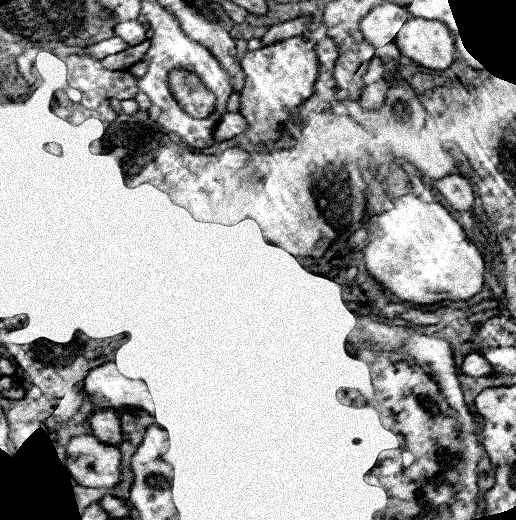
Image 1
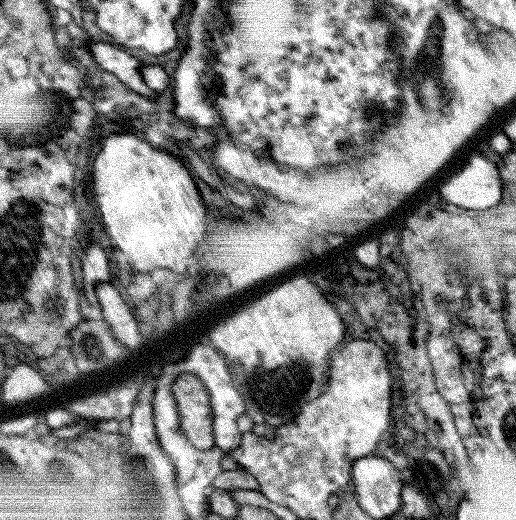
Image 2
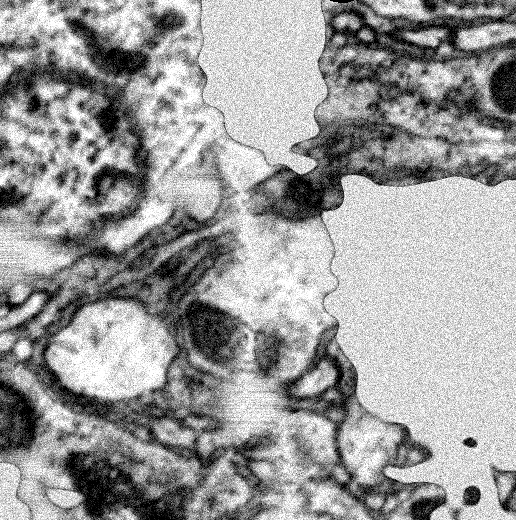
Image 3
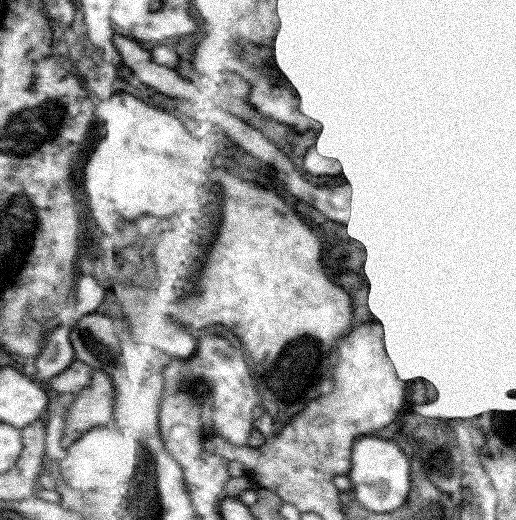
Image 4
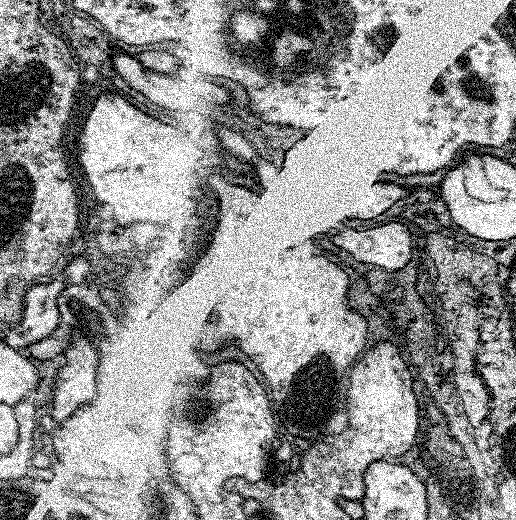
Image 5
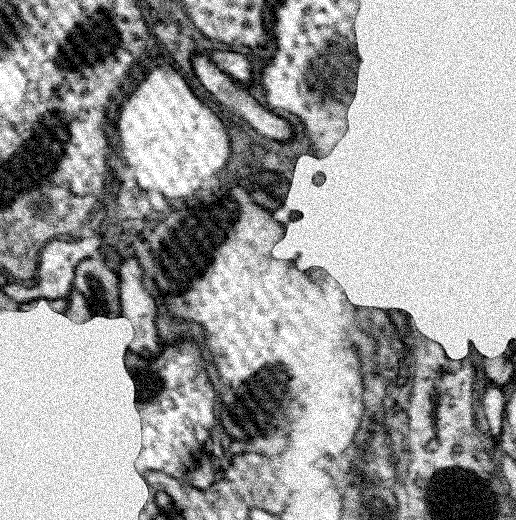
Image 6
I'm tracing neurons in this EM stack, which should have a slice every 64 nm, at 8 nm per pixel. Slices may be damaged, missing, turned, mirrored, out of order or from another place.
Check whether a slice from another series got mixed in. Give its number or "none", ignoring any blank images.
none

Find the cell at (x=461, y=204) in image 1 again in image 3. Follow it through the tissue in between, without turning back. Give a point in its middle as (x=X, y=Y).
(x=169, y=431)

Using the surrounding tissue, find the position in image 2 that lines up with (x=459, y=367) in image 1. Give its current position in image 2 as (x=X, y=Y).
(x=167, y=82)

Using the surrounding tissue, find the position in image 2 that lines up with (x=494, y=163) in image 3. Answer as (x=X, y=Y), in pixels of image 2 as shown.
(x=436, y=435)

